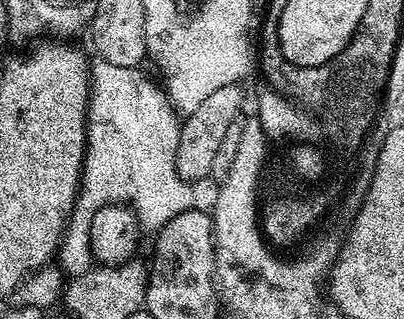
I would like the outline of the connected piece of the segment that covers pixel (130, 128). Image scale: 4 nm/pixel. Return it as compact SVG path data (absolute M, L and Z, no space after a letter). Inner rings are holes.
M148 76L132 80L132 92L121 93L119 99L115 143L109 145L109 157L99 163L101 167L83 166L81 169L77 204L65 227L59 250L60 268L70 278L84 275L94 264L90 229L93 216L101 208L128 203L136 220L153 231L160 231L169 220L194 208L194 186L183 181L177 173L176 151L181 133L178 110L170 101L168 92L158 82L157 85Z

